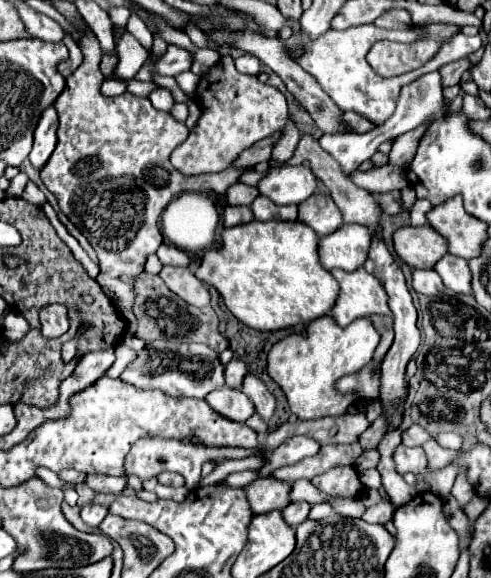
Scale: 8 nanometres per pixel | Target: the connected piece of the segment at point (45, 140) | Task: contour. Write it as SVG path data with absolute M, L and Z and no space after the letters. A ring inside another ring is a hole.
M47 107L39 119L39 125L35 129L35 141L33 141L33 149L29 153L29 161L35 169L41 169L51 153L55 151L55 145L57 145L57 127L59 127L59 121L57 121L57 113L51 107Z

